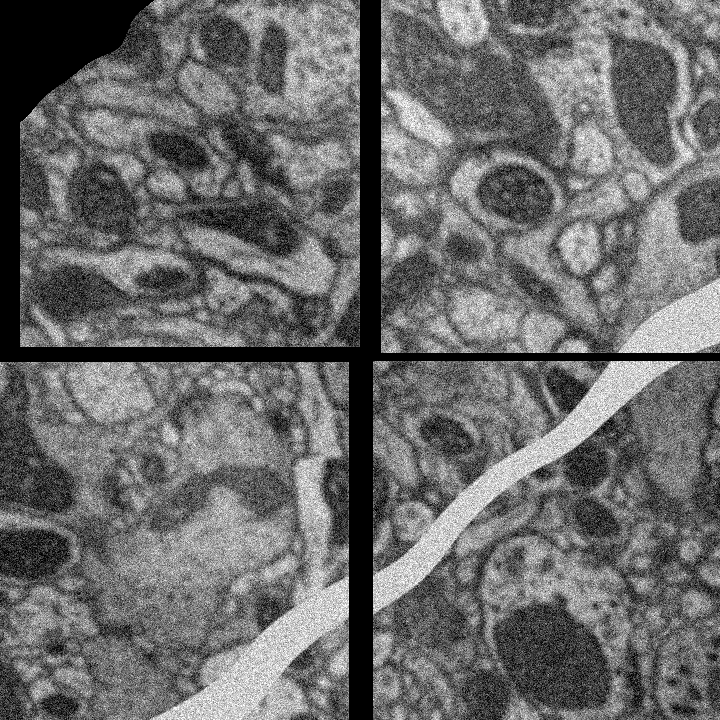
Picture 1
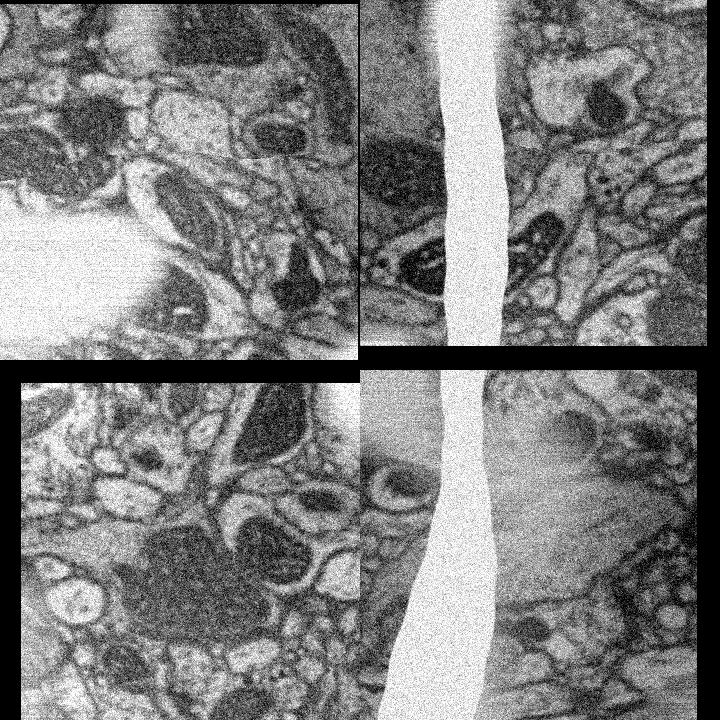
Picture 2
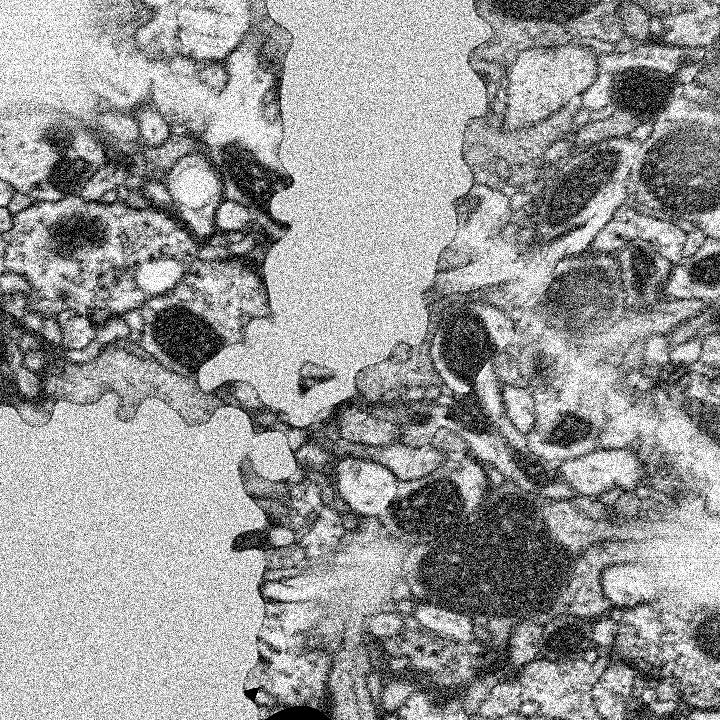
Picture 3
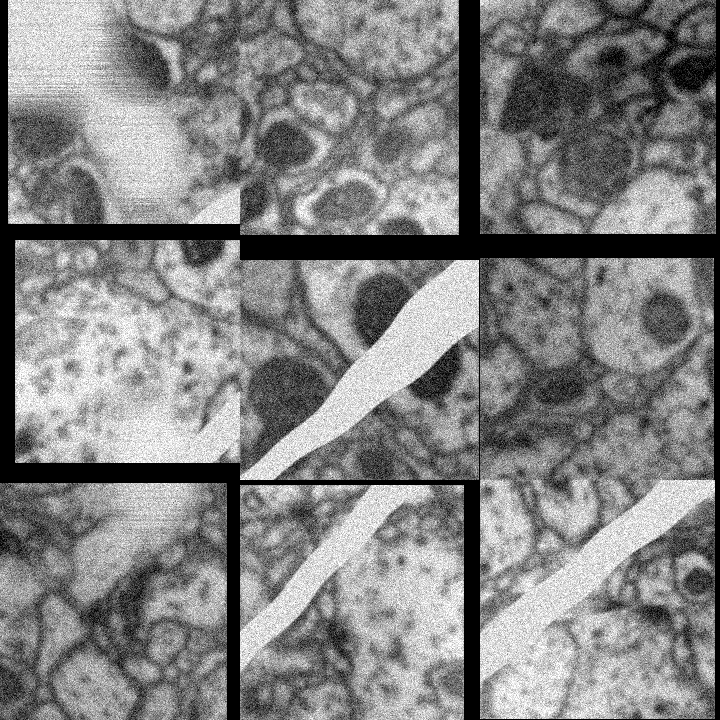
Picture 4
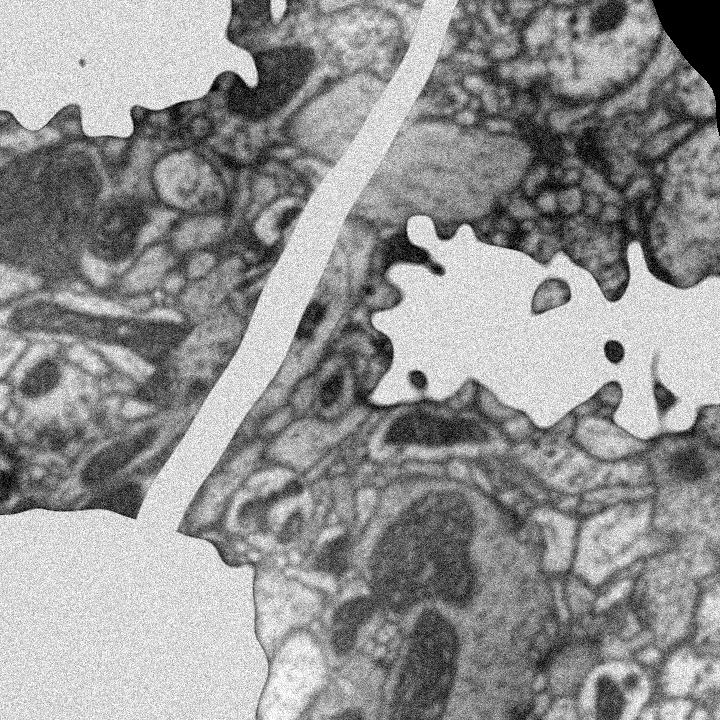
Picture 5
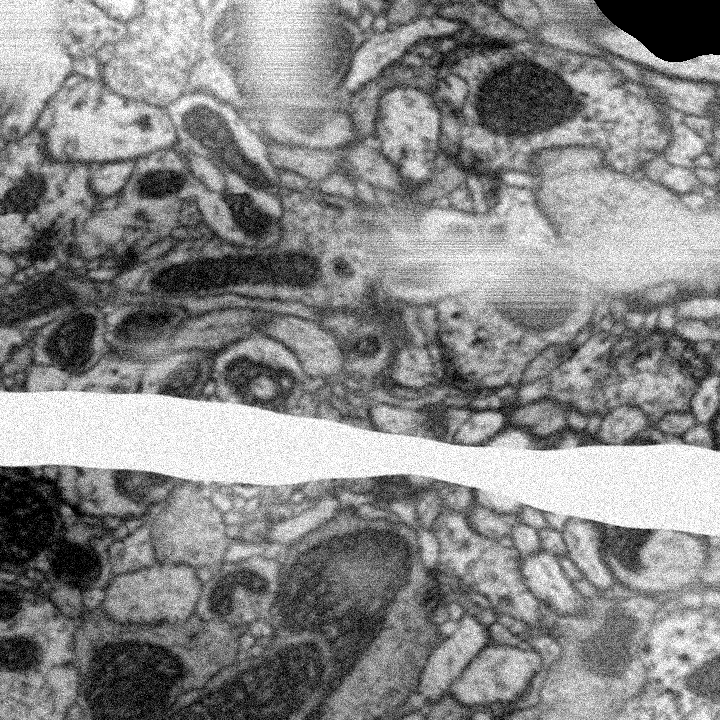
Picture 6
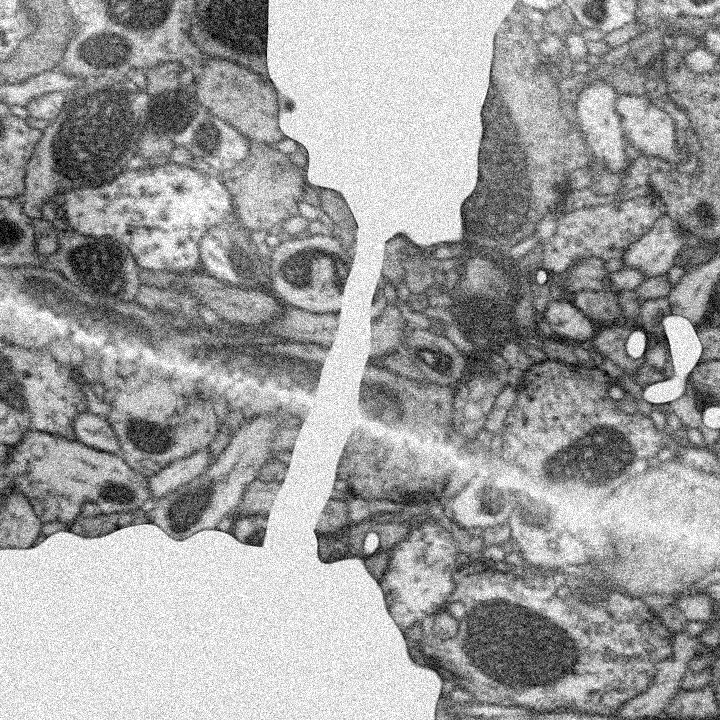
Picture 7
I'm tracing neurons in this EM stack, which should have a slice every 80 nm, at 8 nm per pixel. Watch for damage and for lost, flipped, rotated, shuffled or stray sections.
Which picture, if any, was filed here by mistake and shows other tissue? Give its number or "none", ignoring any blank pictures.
4

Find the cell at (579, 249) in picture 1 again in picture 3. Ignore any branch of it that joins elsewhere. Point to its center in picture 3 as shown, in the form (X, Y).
(367, 488)

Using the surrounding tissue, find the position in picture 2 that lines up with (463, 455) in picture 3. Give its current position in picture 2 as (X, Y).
(243, 496)

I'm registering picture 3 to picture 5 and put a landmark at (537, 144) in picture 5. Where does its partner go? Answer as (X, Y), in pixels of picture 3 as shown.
(29, 375)

